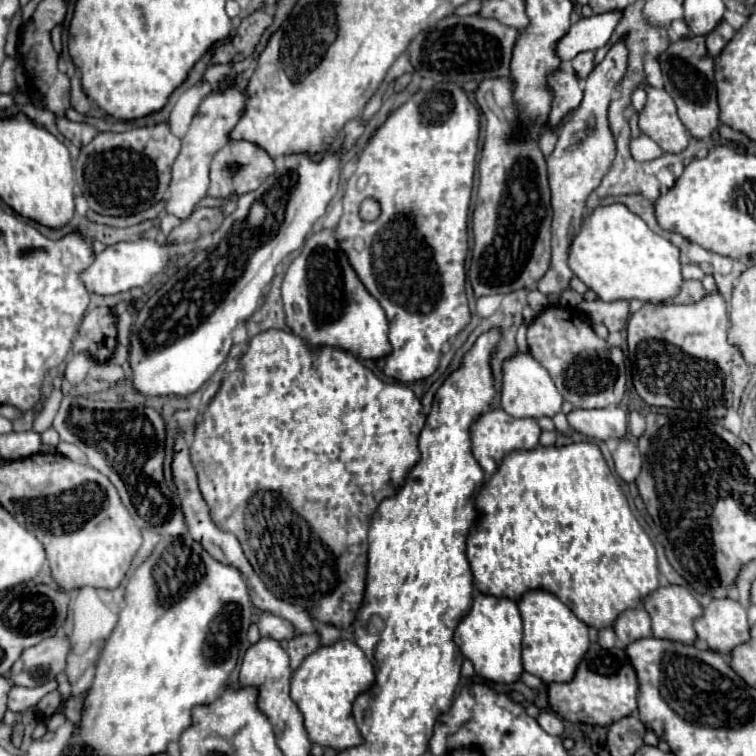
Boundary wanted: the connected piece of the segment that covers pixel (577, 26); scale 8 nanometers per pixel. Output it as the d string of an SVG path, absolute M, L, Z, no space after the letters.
M611 10L605 14L593 14L589 18L581 18L579 22L571 24L569 32L557 40L555 54L561 62L573 60L581 52L595 52L603 48L611 34L615 32L617 24L623 18L623 10Z

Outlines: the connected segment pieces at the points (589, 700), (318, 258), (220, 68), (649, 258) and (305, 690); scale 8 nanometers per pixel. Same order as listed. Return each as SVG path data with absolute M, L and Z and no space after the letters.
M591 646L579 662L573 680L561 684L545 684L545 692L551 710L573 724L609 726L637 710L637 678L623 648L605 650Z
M323 228L305 240L301 254L291 262L283 278L281 294L287 326L293 330L293 334L305 338L307 344L337 346L371 360L383 358L391 352L385 310L367 292L357 272L349 264L347 254L341 250L335 238L335 228Z
M217 64L215 66L211 66L207 69L204 75L204 81L209 83L216 82L220 78L229 75L230 71L231 67L229 64Z
M623 204L597 206L581 224L579 234L569 248L569 268L597 292L601 300L631 300L669 302L681 288L679 248L649 226Z
M337 640L329 646L319 646L309 654L291 676L291 698L305 718L305 730L311 742L345 750L361 744L361 734L355 726L351 704L373 686L373 664L365 652L351 640Z

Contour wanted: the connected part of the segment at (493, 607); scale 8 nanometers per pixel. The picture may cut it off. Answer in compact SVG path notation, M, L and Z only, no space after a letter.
M475 592L471 610L463 616L463 620L455 628L455 644L469 658L475 666L475 672L499 684L511 684L519 680L523 666L521 666L521 616L517 604L509 598L497 598L491 594Z

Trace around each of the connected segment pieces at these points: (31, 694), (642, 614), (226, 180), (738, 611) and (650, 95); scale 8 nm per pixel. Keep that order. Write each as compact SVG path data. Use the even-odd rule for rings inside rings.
M51 680L37 688L17 688L15 686L9 692L9 708L13 712L27 712L37 706L37 702L41 700L41 696L45 696L45 692L51 692L55 688L57 688L57 680Z
M629 608L617 616L613 630L623 644L629 644L641 636L651 636L649 614L643 608Z
M229 140L213 158L211 162L211 188L207 192L209 198L227 198L231 194L247 194L257 190L267 176L271 176L275 172L275 160L255 142L247 142L247 140Z
M713 598L703 608L703 616L695 620L695 632L697 632L697 638L703 640L711 650L721 652L721 654L729 654L737 644L741 644L749 638L747 610L731 598Z
M643 82L641 88L647 92L645 108L639 112L641 132L655 140L663 152L677 154L685 150L691 136L681 124L671 96L663 88L655 88L647 82Z

